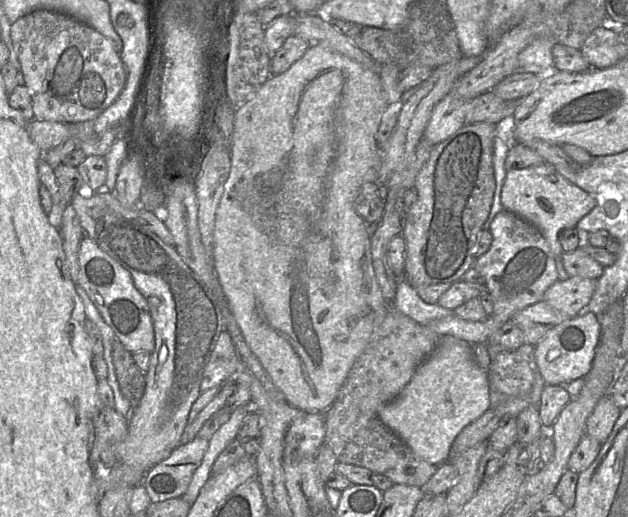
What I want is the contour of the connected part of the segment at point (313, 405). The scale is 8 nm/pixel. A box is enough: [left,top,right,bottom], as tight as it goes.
[213,44,389,413]

